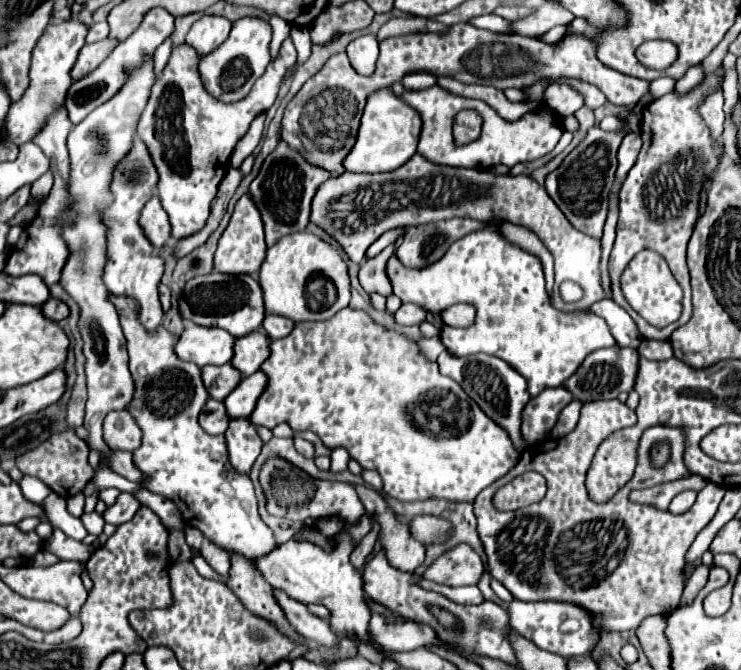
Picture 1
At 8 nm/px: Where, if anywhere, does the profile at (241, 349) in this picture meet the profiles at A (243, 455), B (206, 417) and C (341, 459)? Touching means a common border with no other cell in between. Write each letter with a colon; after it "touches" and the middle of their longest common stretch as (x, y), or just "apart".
A: apart
B: apart
C: apart

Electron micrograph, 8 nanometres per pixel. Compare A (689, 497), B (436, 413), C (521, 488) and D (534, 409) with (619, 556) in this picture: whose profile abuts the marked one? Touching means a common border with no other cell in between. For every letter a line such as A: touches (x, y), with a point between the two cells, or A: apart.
A: touches (686, 510)
B: touches (498, 478)
C: touches (513, 479)
D: touches (536, 442)

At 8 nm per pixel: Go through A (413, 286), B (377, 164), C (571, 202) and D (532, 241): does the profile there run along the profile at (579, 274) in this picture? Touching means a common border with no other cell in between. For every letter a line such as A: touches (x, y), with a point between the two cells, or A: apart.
A: touches (563, 311)
B: touches (380, 172)
C: touches (566, 216)
D: touches (543, 242)

